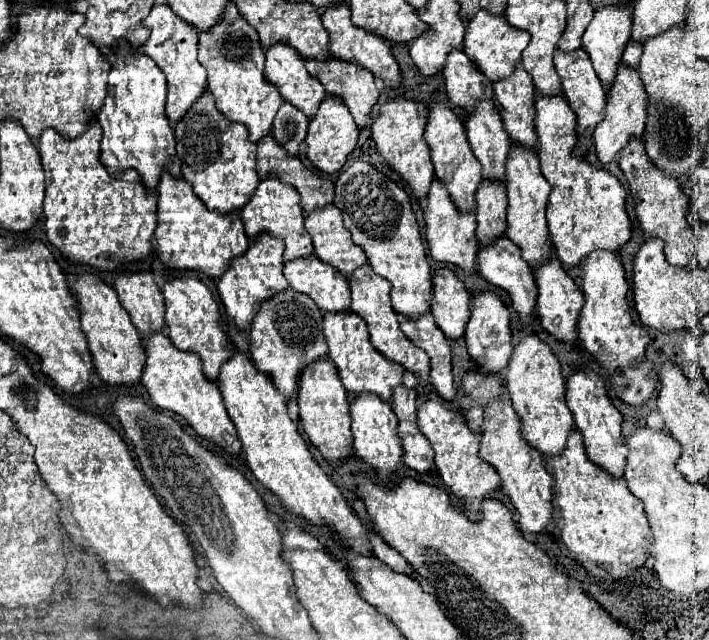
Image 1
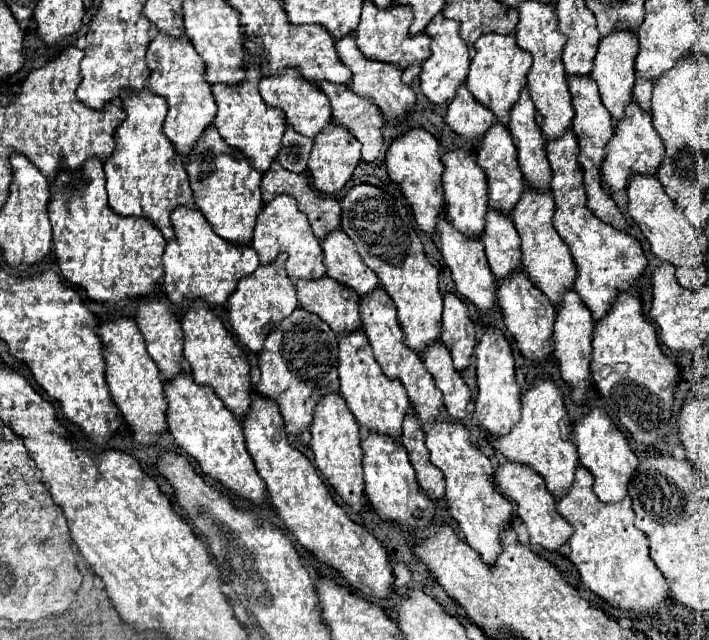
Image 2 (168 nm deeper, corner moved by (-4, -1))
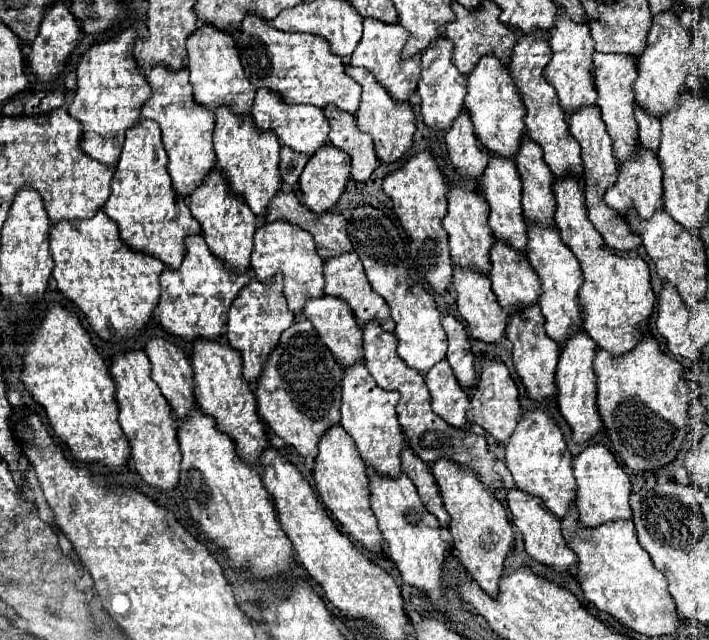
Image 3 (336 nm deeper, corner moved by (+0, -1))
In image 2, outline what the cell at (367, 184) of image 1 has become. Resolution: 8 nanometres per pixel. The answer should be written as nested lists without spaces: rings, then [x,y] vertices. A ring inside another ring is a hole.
[[[354,184],[342,200],[340,228],[354,240],[362,260],[378,274],[398,308],[398,322],[404,330],[406,344],[420,352],[440,338],[442,330],[442,294],[438,290],[438,270],[428,262],[422,242],[410,224],[408,208],[378,186]]]

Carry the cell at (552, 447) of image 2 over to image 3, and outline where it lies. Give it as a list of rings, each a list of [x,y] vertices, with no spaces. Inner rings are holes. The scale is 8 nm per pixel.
[[[530,410],[520,420],[512,438],[506,444],[504,462],[514,478],[516,488],[540,498],[546,508],[560,520],[568,514],[576,496],[576,484],[572,476],[572,454],[566,450],[564,436],[546,410]]]

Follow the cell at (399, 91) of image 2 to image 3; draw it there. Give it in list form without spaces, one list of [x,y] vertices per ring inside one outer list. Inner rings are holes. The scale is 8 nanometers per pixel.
[[[346,66],[346,74],[362,86],[362,100],[360,100],[360,108],[356,112],[356,124],[362,132],[368,132],[372,136],[378,160],[382,164],[392,164],[392,162],[404,158],[406,152],[412,148],[414,132],[416,132],[416,118],[414,118],[410,104],[396,104],[388,96],[388,92],[374,80],[374,76],[370,76],[370,72],[364,68]]]

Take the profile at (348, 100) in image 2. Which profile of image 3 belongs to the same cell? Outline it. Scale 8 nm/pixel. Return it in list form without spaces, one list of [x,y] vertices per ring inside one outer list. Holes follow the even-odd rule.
[[[336,106],[324,108],[324,116],[330,124],[330,142],[352,158],[350,178],[354,182],[366,182],[378,162],[372,138],[358,130],[352,114],[342,112]]]

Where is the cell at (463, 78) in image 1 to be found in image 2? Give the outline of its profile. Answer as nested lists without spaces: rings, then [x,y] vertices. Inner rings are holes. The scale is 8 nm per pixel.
[[[460,84],[446,112],[446,122],[450,124],[450,128],[478,146],[478,138],[492,126],[494,120],[496,116],[492,114],[492,110],[484,108],[484,104],[480,104],[472,96],[466,84]]]

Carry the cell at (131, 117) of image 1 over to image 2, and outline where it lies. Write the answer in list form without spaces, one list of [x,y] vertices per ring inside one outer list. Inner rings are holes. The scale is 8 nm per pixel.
[[[142,88],[140,92],[128,92],[128,96],[120,96],[122,108],[126,112],[126,118],[120,122],[114,134],[114,152],[104,160],[104,172],[106,172],[106,190],[108,190],[108,204],[114,208],[120,216],[148,216],[160,228],[166,240],[172,238],[172,224],[170,224],[170,212],[176,206],[194,206],[194,196],[190,190],[190,182],[184,168],[184,158],[176,152],[174,144],[168,140],[168,136],[162,132],[162,122],[166,118],[168,102],[162,96],[156,96],[150,88]]]

